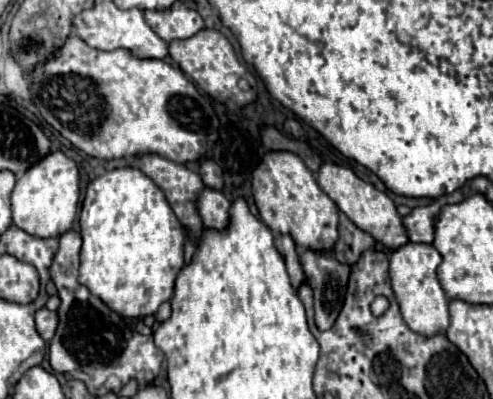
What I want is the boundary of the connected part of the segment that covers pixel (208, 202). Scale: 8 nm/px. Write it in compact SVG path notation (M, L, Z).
M206 187L198 197L198 211L206 229L224 231L230 223L230 201L220 191Z

